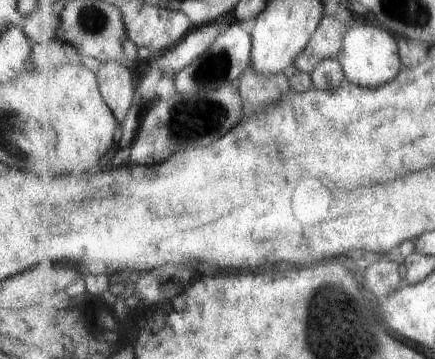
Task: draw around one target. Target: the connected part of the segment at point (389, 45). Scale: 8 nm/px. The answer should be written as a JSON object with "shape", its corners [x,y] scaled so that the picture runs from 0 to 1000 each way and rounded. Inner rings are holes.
{"shape":[[[862,56],[816,67],[798,89],[789,111],[789,145],[779,156],[789,178],[800,223],[825,240],[880,245],[894,228],[908,228],[908,217],[931,195],[931,178],[922,156],[922,128],[910,97]]]}

